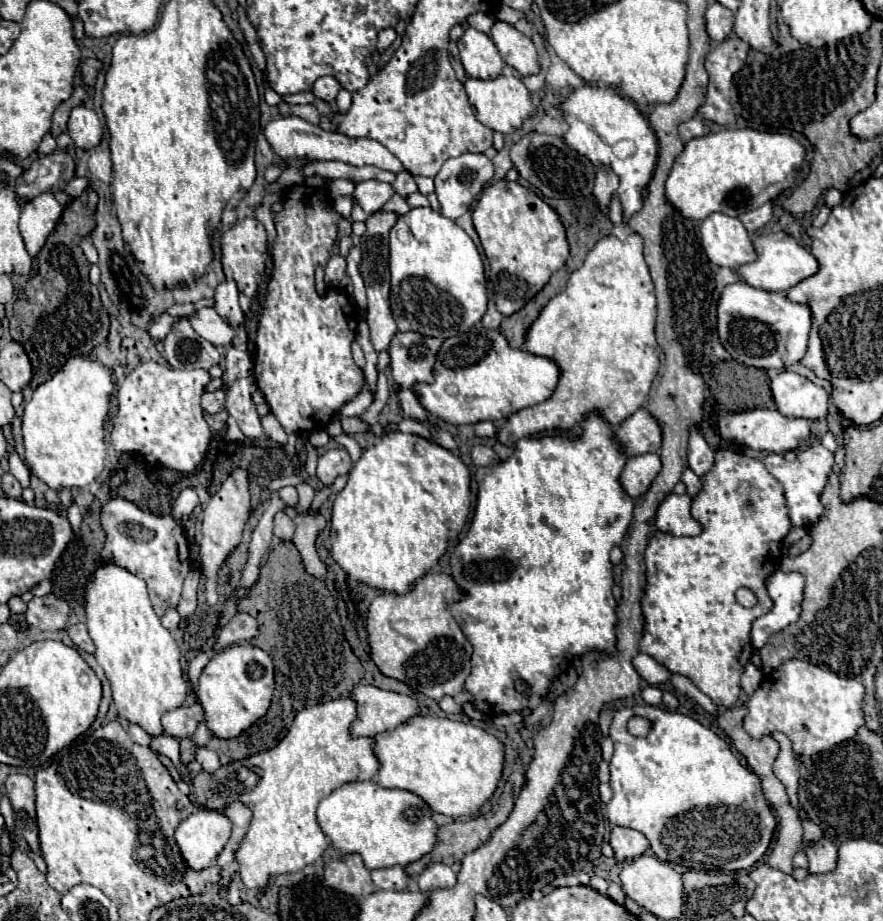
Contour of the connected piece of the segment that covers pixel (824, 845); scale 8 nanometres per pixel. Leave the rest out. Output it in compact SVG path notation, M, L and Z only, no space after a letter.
M821 838L813 844L805 844L803 846L807 860L809 860L809 868L813 870L813 874L825 874L825 872L833 872L837 866L837 854L839 848L833 840L829 838Z

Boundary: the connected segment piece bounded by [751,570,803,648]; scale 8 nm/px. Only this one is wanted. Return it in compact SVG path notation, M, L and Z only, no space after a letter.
M777 570L767 578L767 590L775 606L769 614L753 622L751 642L755 648L763 648L771 634L797 622L803 602L803 576L797 572L783 574Z

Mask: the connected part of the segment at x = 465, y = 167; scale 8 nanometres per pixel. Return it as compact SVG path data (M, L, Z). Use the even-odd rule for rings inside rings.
M465 152L457 158L449 158L435 176L435 194L441 202L441 214L451 220L463 216L469 210L471 202L479 196L479 192L489 184L491 178L493 178L493 164L485 154Z

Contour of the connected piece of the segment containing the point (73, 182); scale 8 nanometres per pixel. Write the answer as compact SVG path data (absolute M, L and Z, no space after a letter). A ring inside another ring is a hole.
M71 178L69 182L67 182L67 186L65 186L65 192L71 196L71 198L77 198L83 190L87 188L87 178Z

